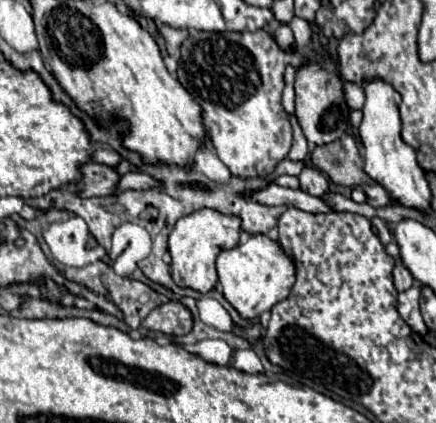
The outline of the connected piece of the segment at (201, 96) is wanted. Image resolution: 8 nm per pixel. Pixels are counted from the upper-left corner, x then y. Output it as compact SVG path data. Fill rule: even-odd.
M263 29L241 31L241 33L191 33L181 47L181 59L177 69L179 83L193 95L193 99L203 107L203 119L209 139L217 151L217 157L227 165L231 175L241 179L265 177L275 171L277 163L287 157L291 149L291 123L289 115L283 111L281 93L285 87L285 69L293 65L295 69L305 63L305 55L299 51L283 51L277 47L275 39Z

